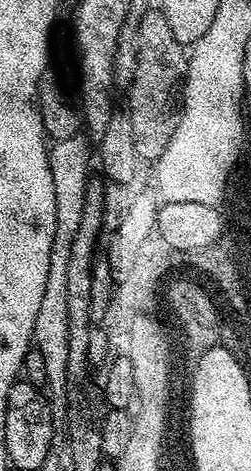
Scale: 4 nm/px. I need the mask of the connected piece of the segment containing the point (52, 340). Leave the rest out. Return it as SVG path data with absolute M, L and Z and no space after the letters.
M80 135L66 140L58 140L49 148L51 183L55 185L55 242L51 246L51 266L47 274L47 290L43 290L43 302L39 302L39 314L35 317L32 343L40 352L47 366L45 384L48 388L49 405L53 411L54 429L64 429L69 409L67 390L67 262L71 255L71 242L82 221L84 188L91 169L89 169L89 148L81 141Z

